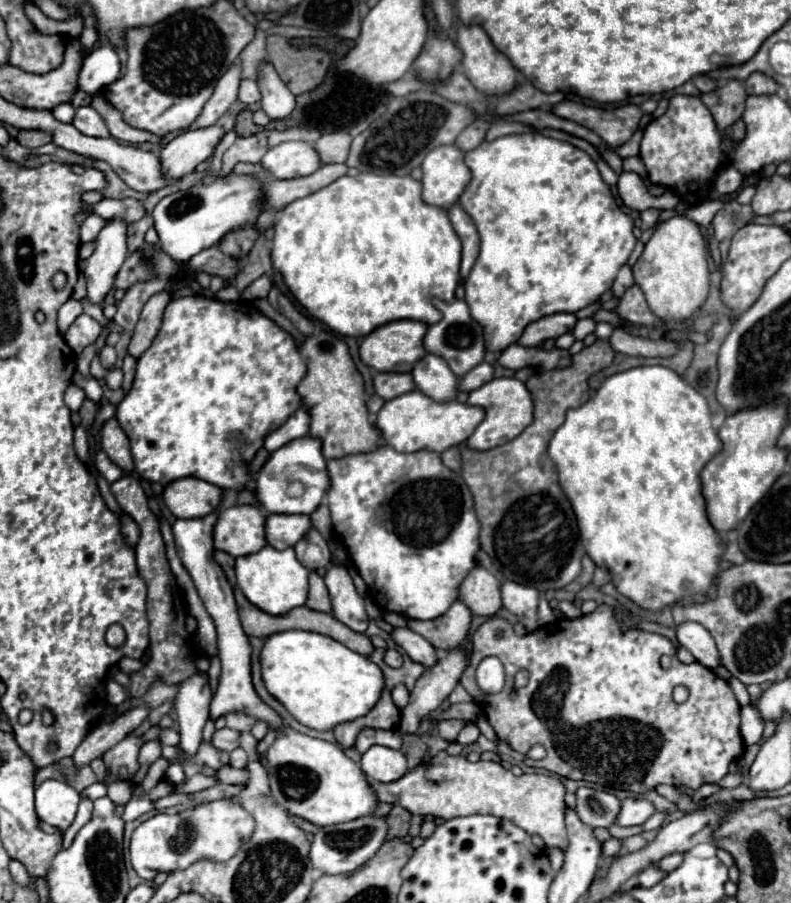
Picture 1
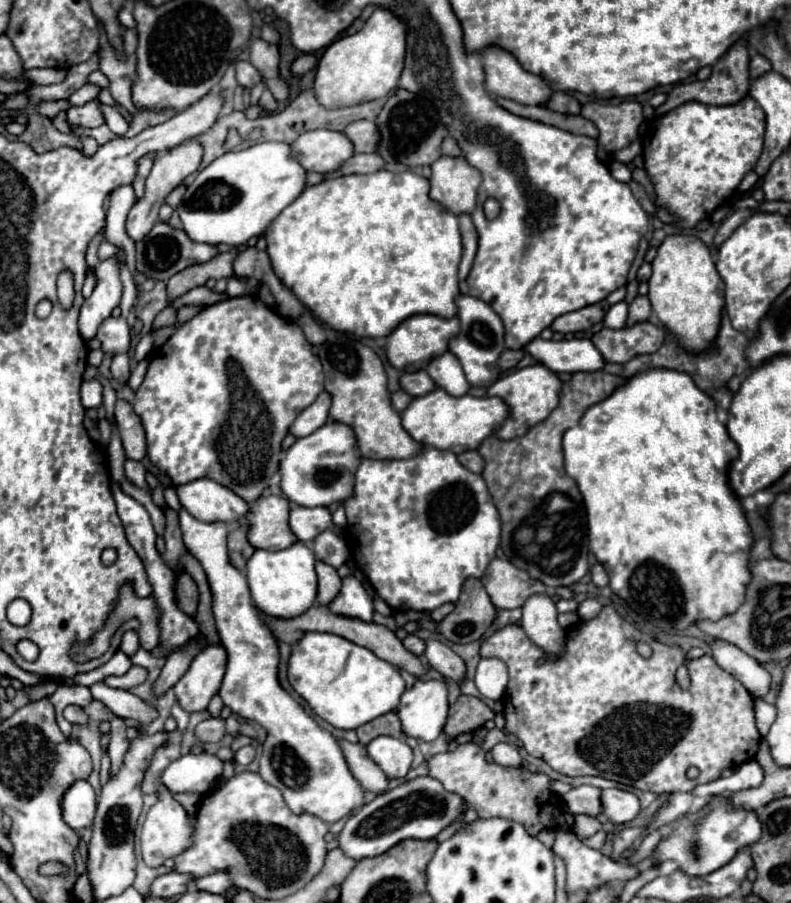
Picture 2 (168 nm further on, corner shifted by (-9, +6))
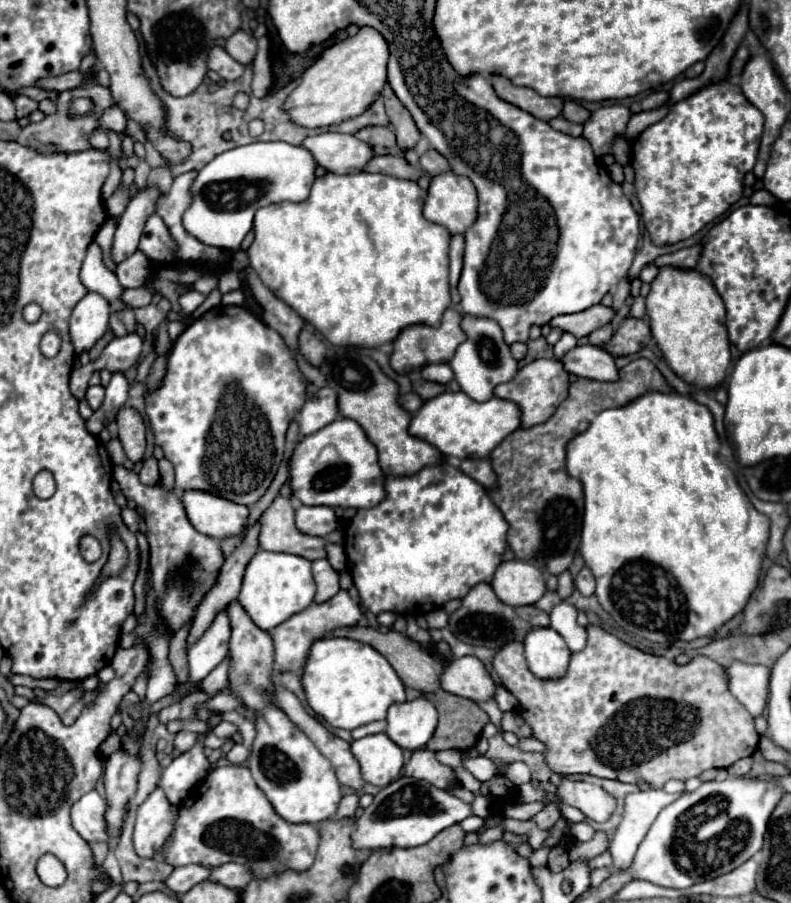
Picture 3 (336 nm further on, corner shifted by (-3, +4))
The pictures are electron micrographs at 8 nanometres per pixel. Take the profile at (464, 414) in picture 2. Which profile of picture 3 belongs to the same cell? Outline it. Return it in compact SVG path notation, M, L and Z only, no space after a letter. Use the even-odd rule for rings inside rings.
M444 391L428 401L412 415L408 433L424 439L426 443L434 445L444 457L450 459L484 459L490 455L492 447L500 443L506 435L516 431L520 425L520 411L512 401L492 397L484 403L478 403L464 395L462 391Z

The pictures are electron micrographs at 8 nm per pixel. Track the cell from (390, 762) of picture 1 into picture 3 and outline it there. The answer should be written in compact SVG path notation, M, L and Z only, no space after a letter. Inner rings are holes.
M366 735L352 743L352 753L360 763L366 783L386 787L400 777L404 755L402 749L386 735Z

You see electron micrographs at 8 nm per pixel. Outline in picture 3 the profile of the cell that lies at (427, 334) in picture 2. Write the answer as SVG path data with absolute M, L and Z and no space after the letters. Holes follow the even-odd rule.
M446 309L442 317L440 327L430 325L410 325L400 331L400 335L394 339L394 351L390 355L390 365L396 373L406 373L412 367L420 369L426 363L448 363L456 351L456 347L464 341L464 331L460 331L460 311L458 309Z

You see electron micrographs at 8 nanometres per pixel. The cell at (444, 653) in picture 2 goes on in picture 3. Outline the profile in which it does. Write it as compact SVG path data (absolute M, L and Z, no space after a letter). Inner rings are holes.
M460 657L444 667L440 675L442 689L472 701L484 701L494 695L494 681L476 657Z

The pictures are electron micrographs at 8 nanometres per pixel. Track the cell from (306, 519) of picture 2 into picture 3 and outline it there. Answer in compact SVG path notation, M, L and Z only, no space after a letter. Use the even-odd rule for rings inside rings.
M300 507L296 509L298 531L314 537L326 537L336 529L336 515L330 507Z

